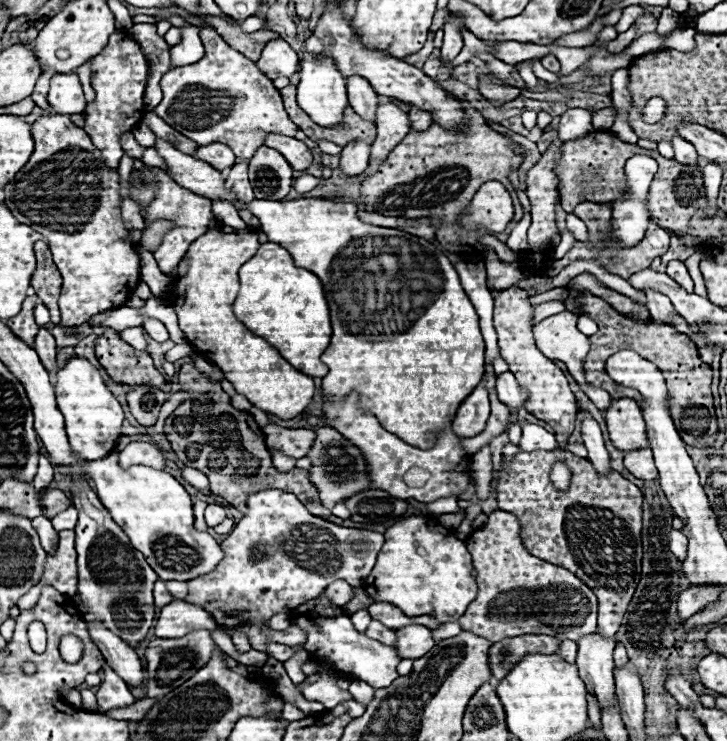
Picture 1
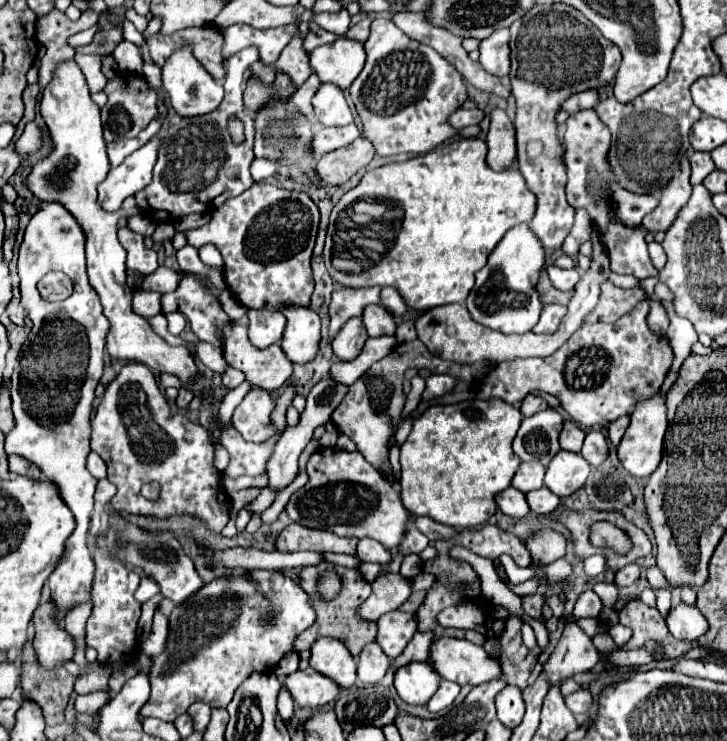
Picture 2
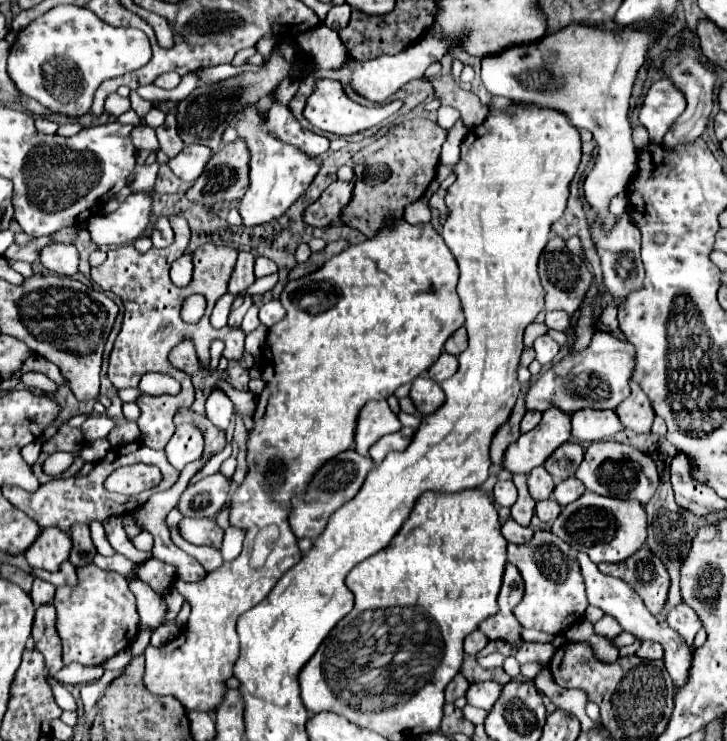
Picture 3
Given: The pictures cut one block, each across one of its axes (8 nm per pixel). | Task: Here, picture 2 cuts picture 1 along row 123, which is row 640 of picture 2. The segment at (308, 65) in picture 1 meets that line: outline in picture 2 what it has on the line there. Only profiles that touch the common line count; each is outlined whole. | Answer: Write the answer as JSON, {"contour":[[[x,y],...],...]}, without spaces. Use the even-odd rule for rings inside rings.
{"contour":[[[316,638],[310,648],[310,666],[334,678],[340,688],[350,688],[356,682],[356,662],[336,638]]]}

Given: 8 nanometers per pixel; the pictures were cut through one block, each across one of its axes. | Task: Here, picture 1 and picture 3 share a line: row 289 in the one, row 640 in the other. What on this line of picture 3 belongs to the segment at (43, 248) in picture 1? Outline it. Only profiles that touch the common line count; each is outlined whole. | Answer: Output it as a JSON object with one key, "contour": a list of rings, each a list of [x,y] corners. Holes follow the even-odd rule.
{"contour":[[[54,604],[38,606],[34,628],[32,628],[32,640],[34,640],[34,648],[38,652],[42,652],[48,672],[56,674],[64,666],[64,662],[62,662],[60,636],[56,632],[56,608],[54,608]]]}

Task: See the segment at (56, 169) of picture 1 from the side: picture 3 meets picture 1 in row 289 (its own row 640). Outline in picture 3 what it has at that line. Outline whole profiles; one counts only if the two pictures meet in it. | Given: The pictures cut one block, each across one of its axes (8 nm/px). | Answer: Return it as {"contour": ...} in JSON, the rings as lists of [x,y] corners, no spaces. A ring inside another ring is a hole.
{"contour":[[[94,564],[92,566],[76,566],[76,574],[78,574],[78,584],[56,588],[56,598],[54,598],[54,606],[58,610],[56,628],[58,628],[58,634],[62,640],[62,659],[64,665],[80,662],[84,666],[100,666],[108,658],[116,656],[118,652],[128,650],[138,636],[140,622],[138,622],[134,594],[130,592],[126,576],[100,570]]]}

